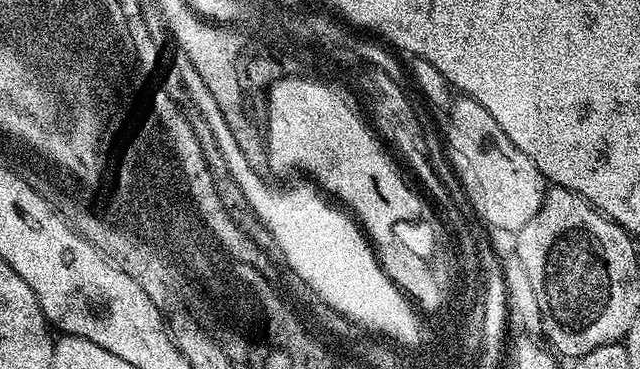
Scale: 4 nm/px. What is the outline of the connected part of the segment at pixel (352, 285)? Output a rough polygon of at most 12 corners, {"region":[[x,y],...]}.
{"region":[[192,60],[205,129],[294,270],[366,326],[410,334],[394,294],[346,218],[310,184],[269,186],[244,160]]}

